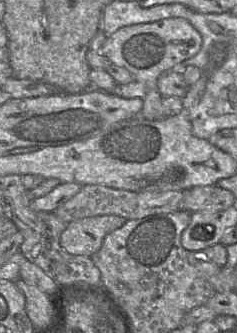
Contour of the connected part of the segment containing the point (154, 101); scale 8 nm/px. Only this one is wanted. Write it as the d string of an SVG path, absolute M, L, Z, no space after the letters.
M174 17L118 29L106 37L101 54L116 66L128 70L135 80L145 85L146 95L140 115L147 120L156 120L166 117L163 97L158 91L159 77L165 72L177 69L183 61L194 57L201 47L202 37L193 25L184 18Z

